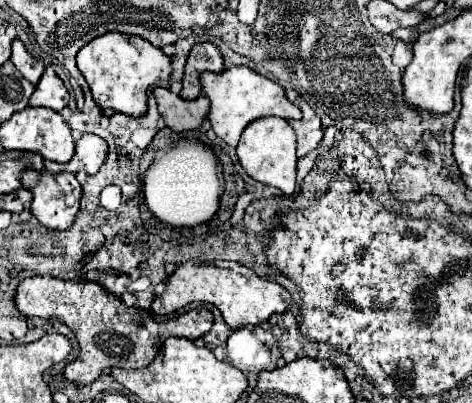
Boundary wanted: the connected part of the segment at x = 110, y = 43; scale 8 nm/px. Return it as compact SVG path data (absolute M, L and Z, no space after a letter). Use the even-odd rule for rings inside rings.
M109 32L97 36L79 50L77 68L85 76L99 108L109 108L127 116L143 116L147 112L147 88L157 80L167 80L171 76L171 58L147 40Z

